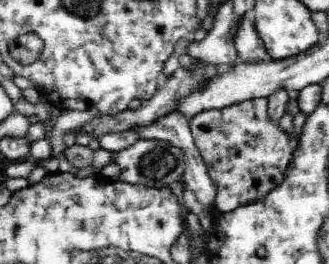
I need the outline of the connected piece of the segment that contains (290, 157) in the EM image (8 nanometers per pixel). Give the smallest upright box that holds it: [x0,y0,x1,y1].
[190,97,303,213]

